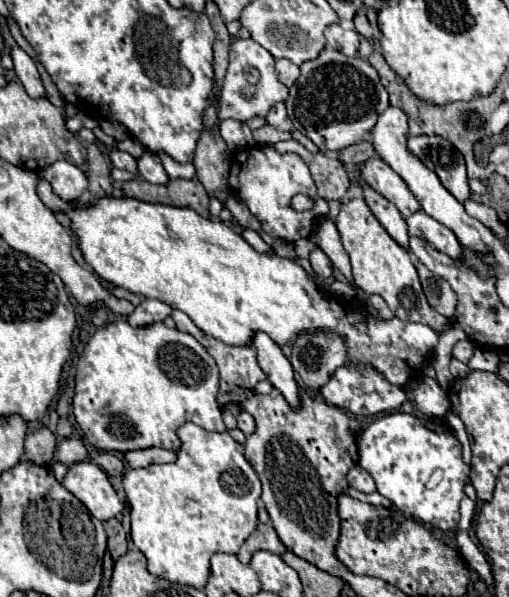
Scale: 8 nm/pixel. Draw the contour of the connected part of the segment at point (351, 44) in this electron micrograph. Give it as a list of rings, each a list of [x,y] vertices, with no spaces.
[[[331,25],[325,29],[325,37],[327,37],[327,45],[349,55],[355,57],[357,49],[359,49],[359,33],[353,29],[343,29],[341,25]]]

